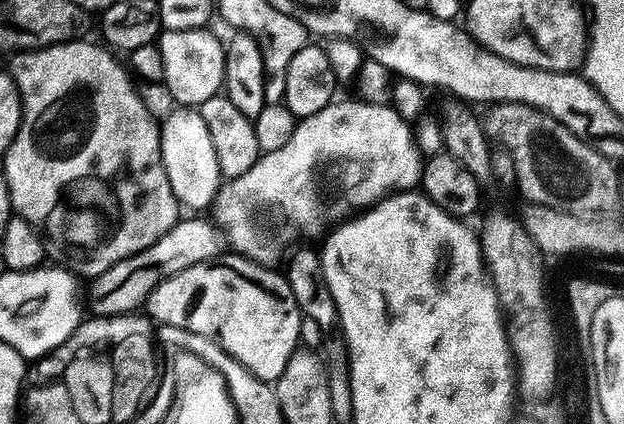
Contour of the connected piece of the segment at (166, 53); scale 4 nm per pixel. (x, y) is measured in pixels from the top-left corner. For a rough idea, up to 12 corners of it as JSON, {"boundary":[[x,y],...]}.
{"boundary":[[210,28],[160,32],[162,84],[176,106],[224,88],[224,42]]}

